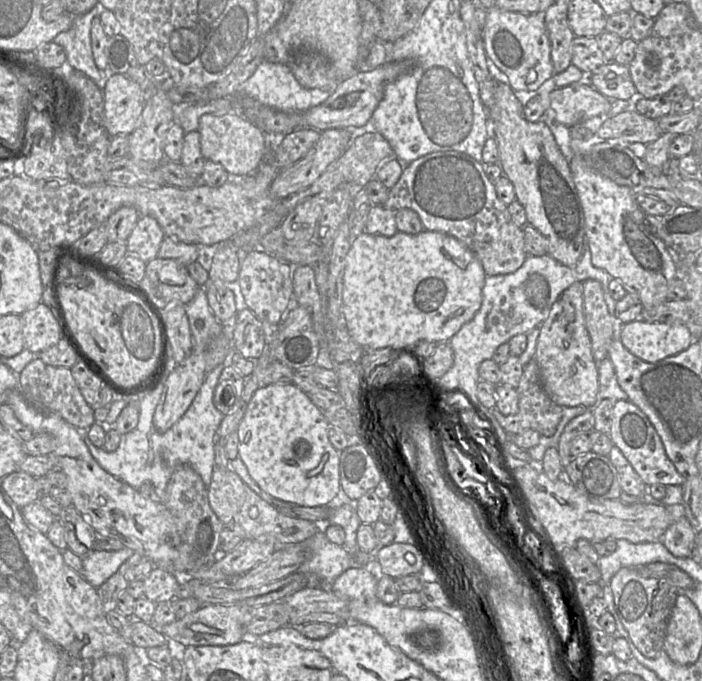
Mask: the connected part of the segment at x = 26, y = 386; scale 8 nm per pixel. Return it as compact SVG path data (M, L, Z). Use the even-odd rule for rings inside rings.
M36 358L18 374L18 390L36 410L57 415L80 431L94 423L93 407L85 401L69 368L50 366Z

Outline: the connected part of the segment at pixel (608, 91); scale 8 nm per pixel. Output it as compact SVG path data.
M607 62L589 75L590 84L610 100L614 100L617 108L632 108L628 100L636 93L627 65Z

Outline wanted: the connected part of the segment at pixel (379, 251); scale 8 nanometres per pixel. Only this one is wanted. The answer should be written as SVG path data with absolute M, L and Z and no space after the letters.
M425 229L418 234L397 231L391 237L362 232L346 255L342 313L351 337L365 349L405 349L419 340L449 342L479 310L485 279L477 257L450 235Z

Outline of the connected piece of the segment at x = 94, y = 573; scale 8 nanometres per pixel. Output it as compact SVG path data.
M123 547L118 551L94 550L82 557L82 576L95 588L110 578L120 565L134 553L134 550Z

